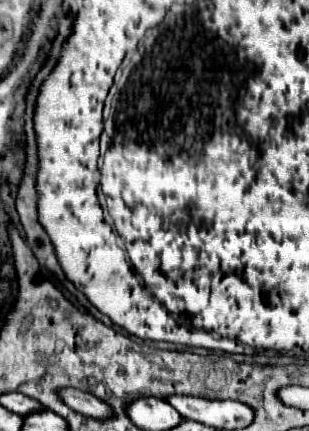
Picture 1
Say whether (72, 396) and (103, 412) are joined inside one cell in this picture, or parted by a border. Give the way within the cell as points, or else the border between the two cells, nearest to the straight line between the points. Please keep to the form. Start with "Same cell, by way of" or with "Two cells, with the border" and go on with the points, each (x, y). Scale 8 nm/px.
Same cell, by way of (86, 405)

